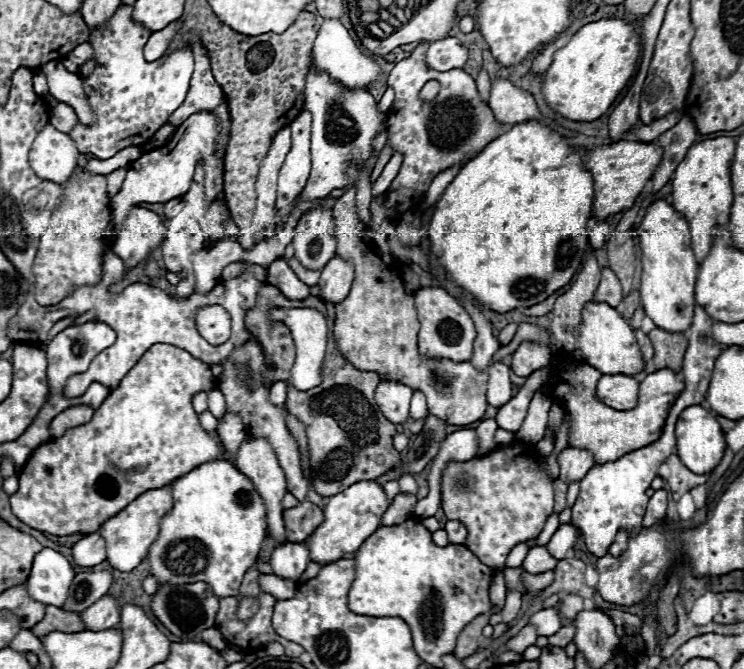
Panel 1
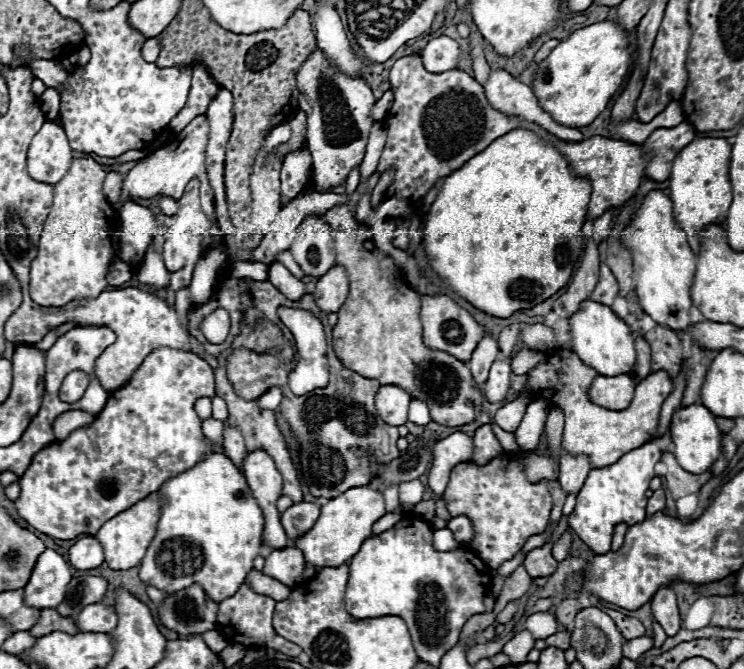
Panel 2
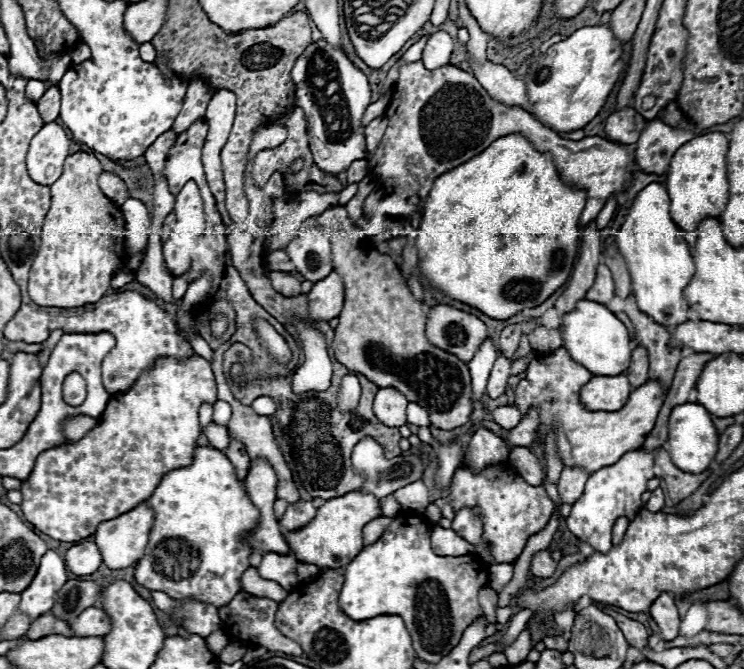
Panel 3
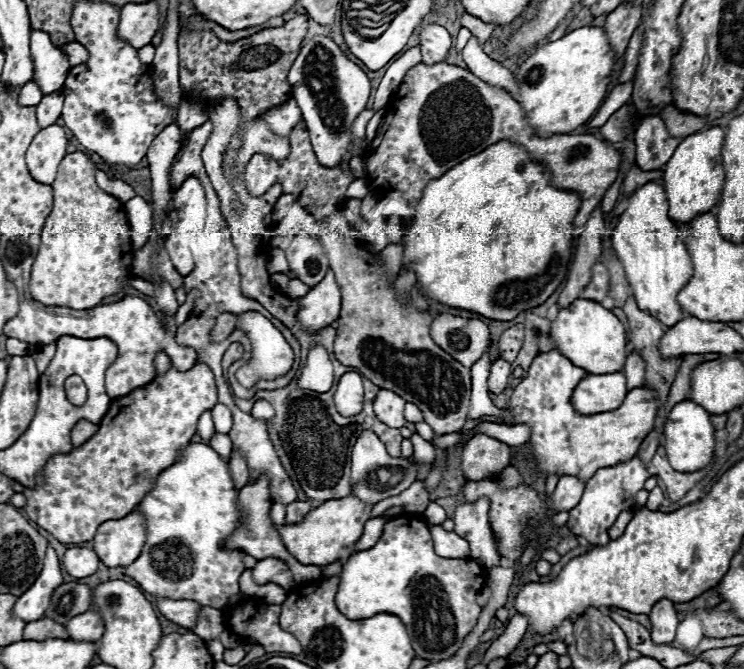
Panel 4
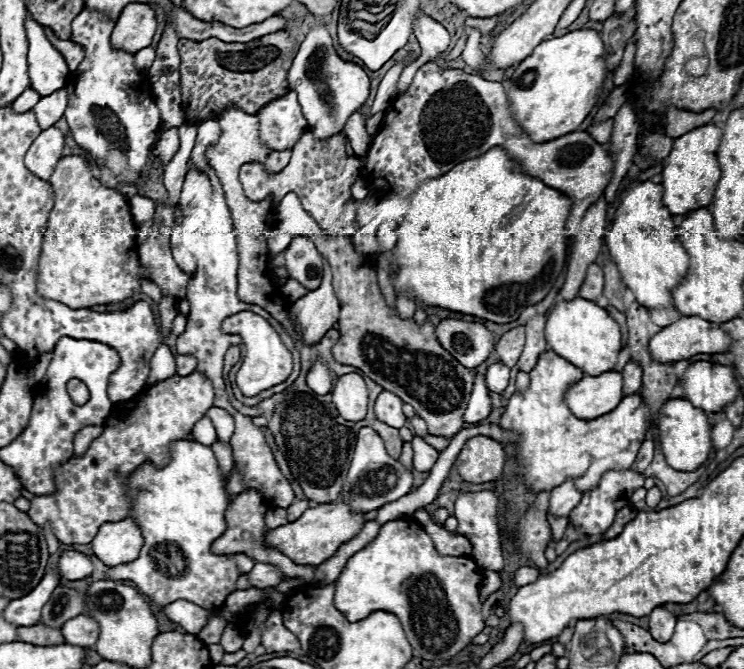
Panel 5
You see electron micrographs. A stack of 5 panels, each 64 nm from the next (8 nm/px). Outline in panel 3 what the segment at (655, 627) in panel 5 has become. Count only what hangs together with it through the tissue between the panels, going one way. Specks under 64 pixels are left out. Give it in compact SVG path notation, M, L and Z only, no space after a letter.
M662 592L650 606L650 616L660 628L660 636L654 634L648 638L648 646L656 648L660 640L674 640L680 634L680 616L670 592Z

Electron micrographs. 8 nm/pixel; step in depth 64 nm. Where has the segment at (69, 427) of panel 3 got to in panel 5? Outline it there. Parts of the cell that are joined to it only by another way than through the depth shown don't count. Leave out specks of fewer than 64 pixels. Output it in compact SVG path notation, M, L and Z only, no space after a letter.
M84 426L76 436L74 436L74 454L84 454L86 448L94 438L98 438L102 432L102 426Z

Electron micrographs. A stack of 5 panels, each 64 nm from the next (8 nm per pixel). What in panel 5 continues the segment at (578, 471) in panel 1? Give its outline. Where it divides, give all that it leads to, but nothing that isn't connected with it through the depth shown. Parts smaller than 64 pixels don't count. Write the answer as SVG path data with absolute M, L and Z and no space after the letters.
M572 478L562 482L550 492L550 514L552 516L570 516L570 512L578 506L582 492L576 490Z

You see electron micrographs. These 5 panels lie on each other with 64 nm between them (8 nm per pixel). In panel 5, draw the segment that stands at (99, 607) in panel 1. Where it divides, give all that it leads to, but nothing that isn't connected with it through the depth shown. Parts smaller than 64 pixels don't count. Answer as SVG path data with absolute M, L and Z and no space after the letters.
M80 614L78 618L72 618L70 622L66 622L62 626L62 634L66 644L74 644L74 646L94 646L94 642L98 640L100 634L100 626L94 618Z

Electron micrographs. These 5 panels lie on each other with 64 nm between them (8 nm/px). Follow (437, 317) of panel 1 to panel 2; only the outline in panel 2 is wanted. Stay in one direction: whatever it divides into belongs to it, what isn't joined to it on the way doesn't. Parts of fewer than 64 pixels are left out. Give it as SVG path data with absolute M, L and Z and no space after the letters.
M420 296L420 320L422 320L422 342L430 350L442 350L460 362L468 362L476 344L484 336L484 328L450 296Z

